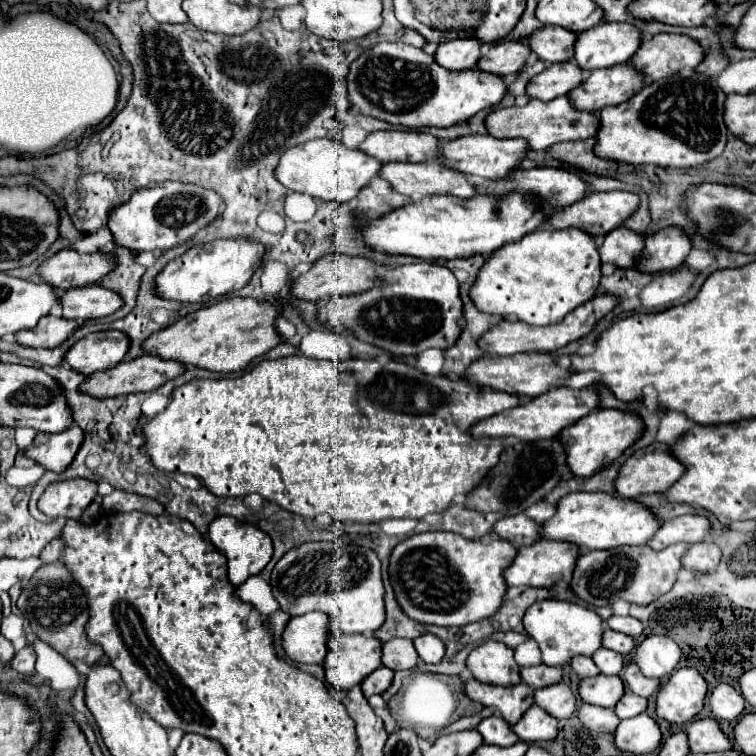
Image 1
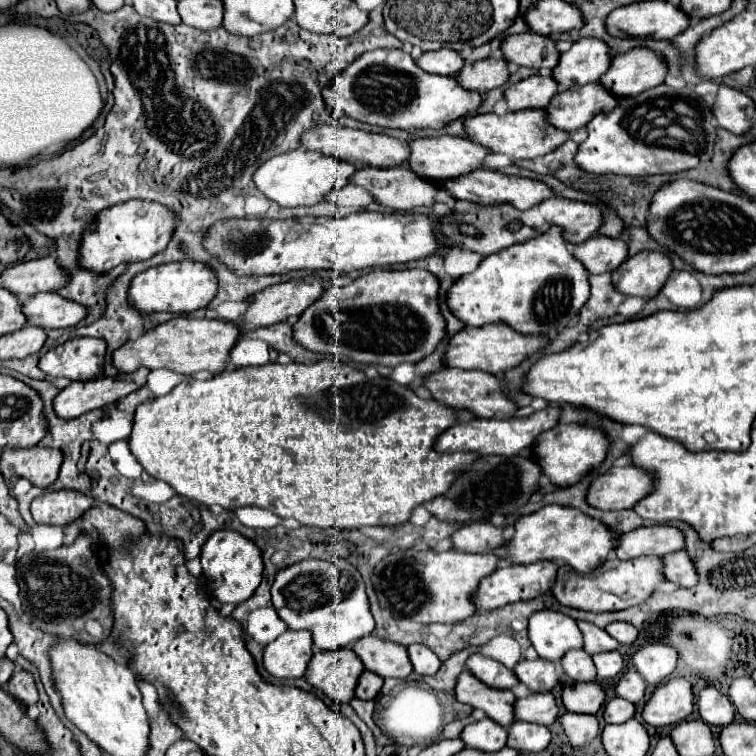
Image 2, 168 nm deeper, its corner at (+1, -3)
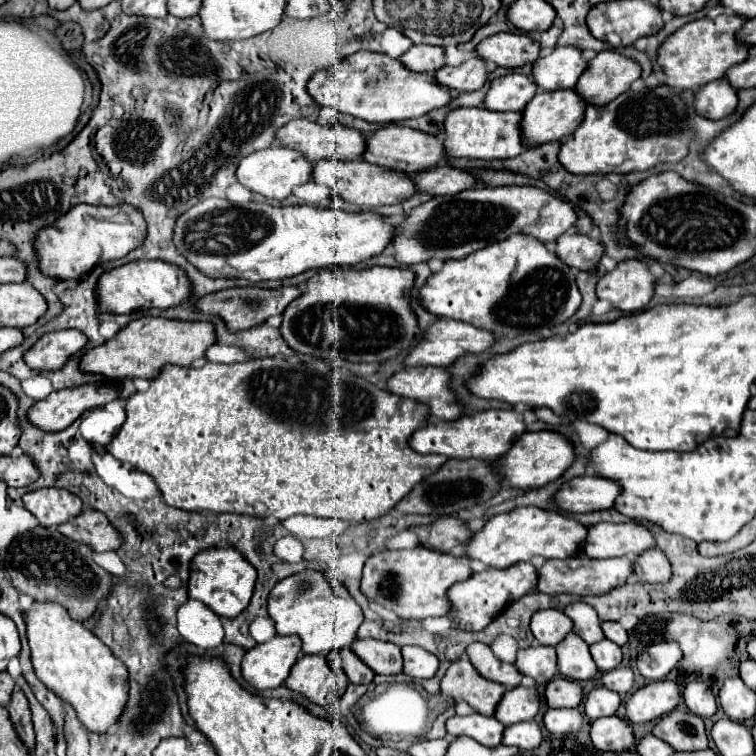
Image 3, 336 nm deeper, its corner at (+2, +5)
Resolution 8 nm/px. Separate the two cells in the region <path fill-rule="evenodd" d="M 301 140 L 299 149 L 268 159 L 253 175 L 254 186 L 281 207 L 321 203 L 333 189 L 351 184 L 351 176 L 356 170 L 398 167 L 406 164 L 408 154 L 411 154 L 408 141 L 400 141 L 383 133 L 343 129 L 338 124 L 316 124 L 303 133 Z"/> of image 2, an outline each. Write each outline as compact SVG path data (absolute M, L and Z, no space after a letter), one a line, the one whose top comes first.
M316 124L301 136L304 149L321 152L324 156L335 157L339 161L355 165L356 170L366 167L385 169L406 164L411 148L408 141L400 141L383 133L367 133L359 129L343 129L338 124Z
M292 149L287 153L268 159L256 169L253 175L254 186L270 201L281 207L299 207L299 205L315 205L326 200L327 195L339 187L351 184L351 176L356 172L355 165L339 161L335 157L324 156L315 150Z

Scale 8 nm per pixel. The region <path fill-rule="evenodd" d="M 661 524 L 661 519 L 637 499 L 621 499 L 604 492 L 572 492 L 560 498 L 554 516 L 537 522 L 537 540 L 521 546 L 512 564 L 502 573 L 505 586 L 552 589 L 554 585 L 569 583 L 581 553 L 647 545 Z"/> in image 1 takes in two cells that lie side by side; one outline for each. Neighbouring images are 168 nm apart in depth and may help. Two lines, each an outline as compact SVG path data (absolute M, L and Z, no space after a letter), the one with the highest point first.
M572 492L560 498L556 514L538 521L538 538L543 541L564 542L575 545L578 553L595 550L620 549L624 546L647 545L662 524L647 507L637 499L621 499L604 492Z
M539 538L532 544L521 546L514 561L504 570L502 576L506 587L521 586L537 589L552 589L554 585L569 583L573 574L576 560L580 554L575 545L564 542L543 541Z

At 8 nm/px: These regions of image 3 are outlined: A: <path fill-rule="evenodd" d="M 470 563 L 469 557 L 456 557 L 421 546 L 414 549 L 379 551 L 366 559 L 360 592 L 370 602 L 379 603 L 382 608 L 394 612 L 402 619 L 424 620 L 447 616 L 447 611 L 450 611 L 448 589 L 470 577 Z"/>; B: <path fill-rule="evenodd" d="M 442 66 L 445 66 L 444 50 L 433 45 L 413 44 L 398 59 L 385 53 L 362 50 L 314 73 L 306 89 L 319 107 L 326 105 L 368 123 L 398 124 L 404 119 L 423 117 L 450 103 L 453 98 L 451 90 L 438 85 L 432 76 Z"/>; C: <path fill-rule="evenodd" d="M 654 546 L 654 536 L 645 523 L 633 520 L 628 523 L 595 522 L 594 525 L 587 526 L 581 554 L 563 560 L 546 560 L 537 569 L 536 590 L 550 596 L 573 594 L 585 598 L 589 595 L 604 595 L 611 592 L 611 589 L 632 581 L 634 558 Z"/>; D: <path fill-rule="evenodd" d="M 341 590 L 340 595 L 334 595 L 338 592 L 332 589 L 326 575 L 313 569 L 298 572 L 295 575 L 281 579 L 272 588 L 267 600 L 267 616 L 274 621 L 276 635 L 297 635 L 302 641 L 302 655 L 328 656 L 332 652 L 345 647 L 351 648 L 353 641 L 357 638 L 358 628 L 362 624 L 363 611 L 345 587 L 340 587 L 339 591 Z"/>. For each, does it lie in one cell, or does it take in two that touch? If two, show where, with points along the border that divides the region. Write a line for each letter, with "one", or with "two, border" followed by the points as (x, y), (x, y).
A: one
B: two, border (398, 58), (410, 70), (426, 72), (431, 75)
C: two, border (581, 554), (590, 558), (625, 555), (633, 558)
D: one

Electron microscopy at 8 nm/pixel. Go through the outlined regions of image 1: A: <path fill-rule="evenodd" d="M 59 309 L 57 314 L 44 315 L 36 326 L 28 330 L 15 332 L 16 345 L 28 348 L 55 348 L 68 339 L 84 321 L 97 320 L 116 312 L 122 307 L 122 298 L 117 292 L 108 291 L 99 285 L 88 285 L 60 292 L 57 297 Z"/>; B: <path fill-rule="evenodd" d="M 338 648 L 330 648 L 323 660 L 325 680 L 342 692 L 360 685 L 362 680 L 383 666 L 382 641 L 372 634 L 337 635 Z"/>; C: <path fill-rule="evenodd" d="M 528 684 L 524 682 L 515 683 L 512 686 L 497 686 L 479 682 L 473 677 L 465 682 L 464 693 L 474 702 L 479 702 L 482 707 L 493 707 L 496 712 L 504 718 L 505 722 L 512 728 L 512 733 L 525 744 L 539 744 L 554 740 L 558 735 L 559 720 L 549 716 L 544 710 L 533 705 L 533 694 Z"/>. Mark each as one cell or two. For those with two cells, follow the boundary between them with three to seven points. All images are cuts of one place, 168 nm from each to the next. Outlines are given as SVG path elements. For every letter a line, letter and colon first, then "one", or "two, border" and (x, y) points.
A: two, border (57, 313), (66, 320), (75, 320), (79, 324)
B: one
C: two, border (533, 705), (521, 716), (511, 726)

